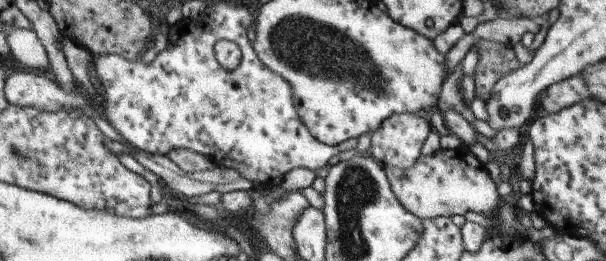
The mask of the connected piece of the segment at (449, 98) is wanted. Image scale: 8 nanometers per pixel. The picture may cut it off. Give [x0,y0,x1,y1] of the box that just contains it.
[436,63,475,127]

